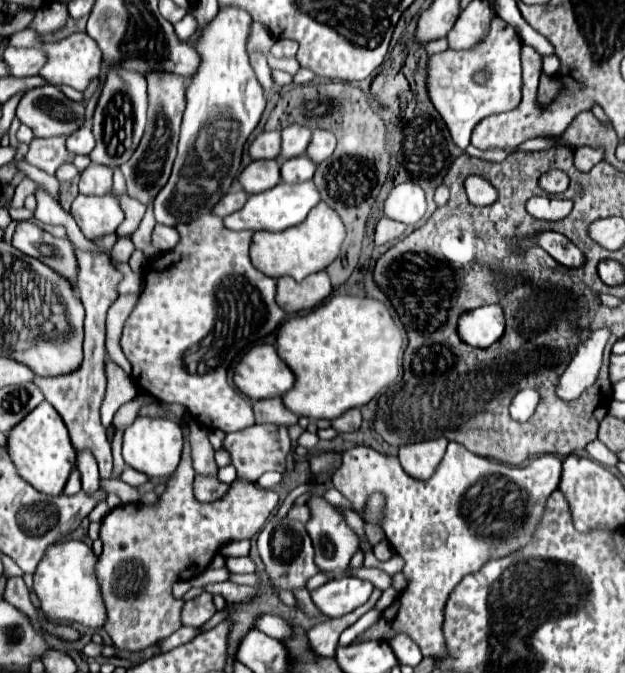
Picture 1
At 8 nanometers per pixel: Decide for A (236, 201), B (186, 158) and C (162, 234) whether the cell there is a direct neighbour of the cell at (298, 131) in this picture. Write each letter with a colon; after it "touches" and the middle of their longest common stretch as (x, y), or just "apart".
A: apart
B: apart
C: apart

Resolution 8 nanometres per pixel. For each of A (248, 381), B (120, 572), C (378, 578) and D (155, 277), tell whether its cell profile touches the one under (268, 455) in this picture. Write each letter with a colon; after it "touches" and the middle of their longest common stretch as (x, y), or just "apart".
A: apart
B: touches (247, 479)
C: apart
D: touches (240, 430)

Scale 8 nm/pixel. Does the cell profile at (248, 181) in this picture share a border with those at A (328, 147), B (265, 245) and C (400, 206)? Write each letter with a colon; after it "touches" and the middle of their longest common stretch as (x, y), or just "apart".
A: apart
B: apart
C: apart

